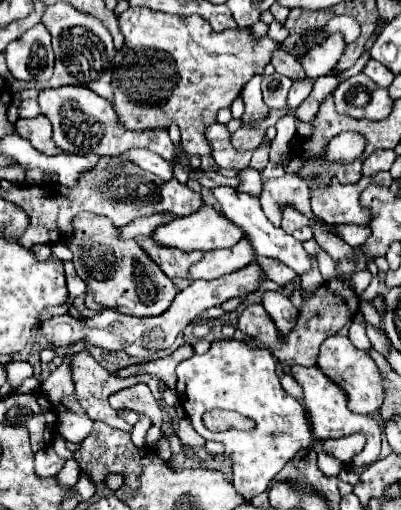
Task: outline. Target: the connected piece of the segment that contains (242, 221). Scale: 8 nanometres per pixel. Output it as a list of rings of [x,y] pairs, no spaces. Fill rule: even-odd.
[[[227,186],[213,188],[213,194],[215,194],[215,198],[219,200],[219,206],[223,215],[229,220],[233,220],[235,224],[239,224],[239,228],[245,230],[245,236],[247,236],[249,240],[253,240],[253,248],[255,248],[257,256],[275,258],[275,260],[287,264],[289,268],[293,268],[299,276],[311,270],[311,258],[309,258],[309,254],[305,252],[303,244],[297,242],[291,234],[287,234],[287,232],[283,232],[281,228],[273,226],[273,224],[265,218],[265,214],[263,214],[261,204],[259,204],[257,198],[253,198],[253,196],[249,196],[249,194],[243,194],[243,192],[237,192],[237,190],[233,190],[233,188],[227,188]]]

